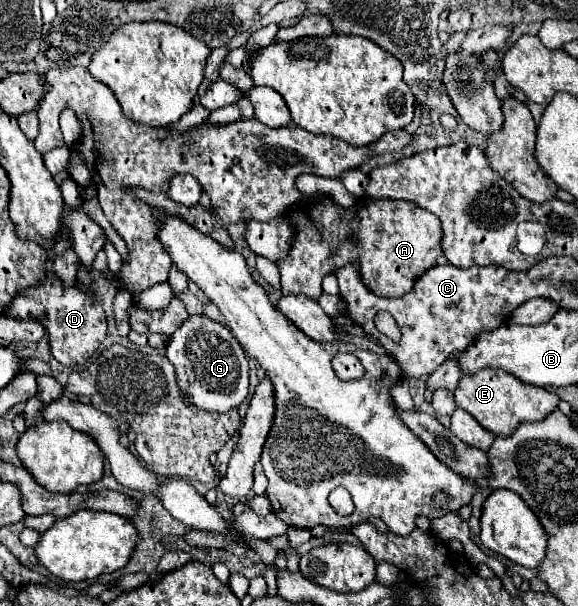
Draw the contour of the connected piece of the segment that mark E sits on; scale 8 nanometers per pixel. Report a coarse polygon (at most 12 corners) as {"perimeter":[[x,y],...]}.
{"perimeter":[[500,369],[460,377],[454,397],[504,437],[558,407],[554,391]]}

